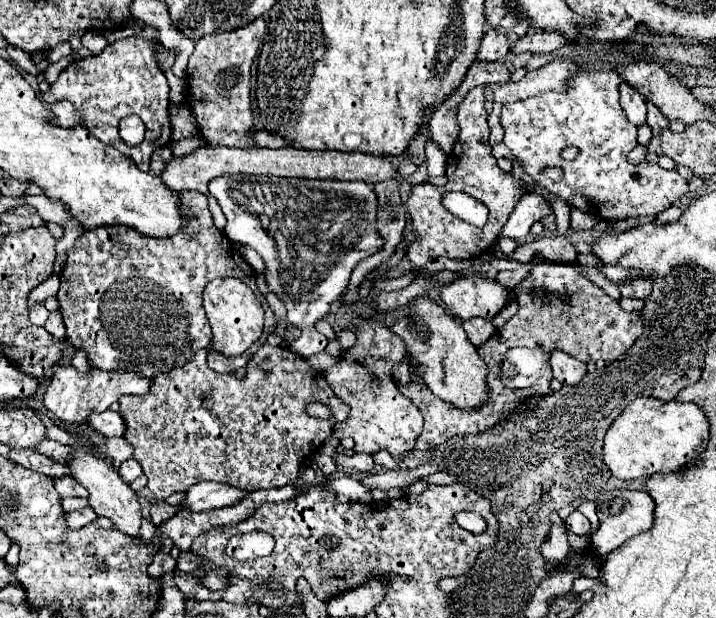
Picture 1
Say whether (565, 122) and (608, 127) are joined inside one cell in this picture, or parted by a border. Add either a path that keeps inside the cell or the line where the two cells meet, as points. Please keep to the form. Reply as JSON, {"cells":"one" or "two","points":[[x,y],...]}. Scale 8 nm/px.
{"cells":"one","points":[[588,124]]}

